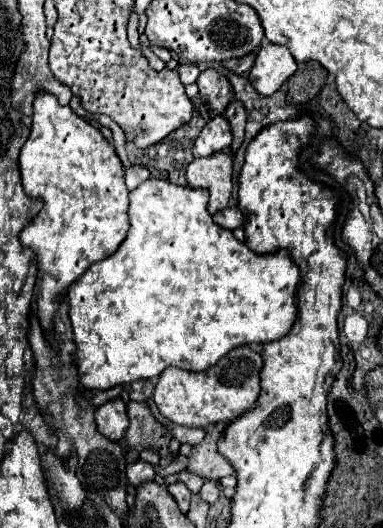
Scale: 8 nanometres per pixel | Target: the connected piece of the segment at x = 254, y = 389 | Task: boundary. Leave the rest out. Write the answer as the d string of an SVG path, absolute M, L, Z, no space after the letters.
M247 346L231 350L213 368L205 372L185 372L181 368L167 368L157 378L153 400L159 412L175 424L189 428L205 428L215 422L231 422L245 414L259 398L259 372L263 366L261 352Z

